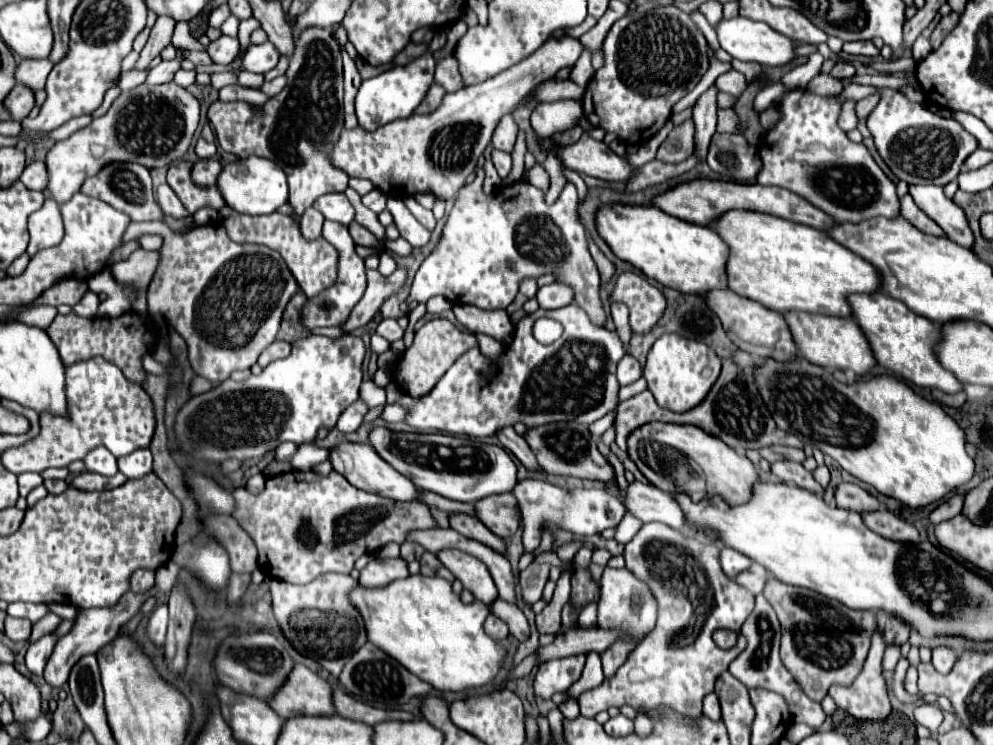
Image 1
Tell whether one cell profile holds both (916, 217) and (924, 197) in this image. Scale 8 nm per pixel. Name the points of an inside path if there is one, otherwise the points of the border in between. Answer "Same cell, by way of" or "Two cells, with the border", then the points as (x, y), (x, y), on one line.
Two cells, with the border (909, 193), (914, 202), (920, 207), (920, 210), (923, 210), (932, 218), (945, 232), (945, 235)

